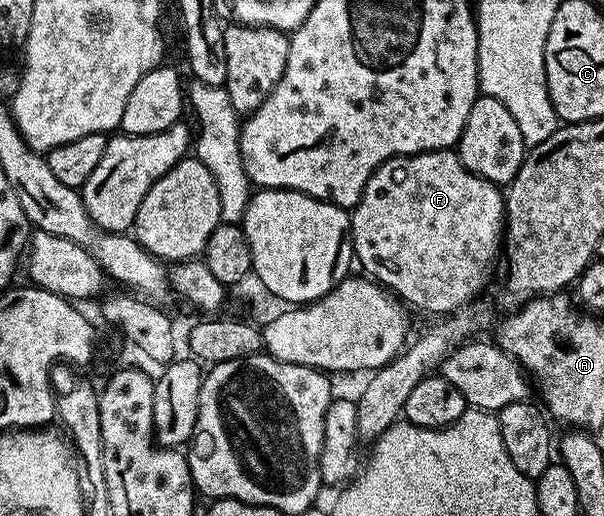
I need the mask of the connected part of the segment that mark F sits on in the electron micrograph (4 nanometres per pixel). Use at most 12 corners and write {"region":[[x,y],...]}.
{"region":[[433,149],[350,219],[357,264],[450,315],[504,245],[504,193]]}

